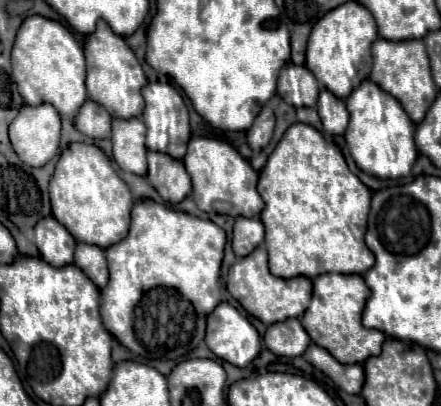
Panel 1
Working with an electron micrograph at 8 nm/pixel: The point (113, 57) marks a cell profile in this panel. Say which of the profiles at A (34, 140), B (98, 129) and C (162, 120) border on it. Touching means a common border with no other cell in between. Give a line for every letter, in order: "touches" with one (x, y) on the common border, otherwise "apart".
A: apart
B: touches (101, 105)
C: touches (142, 98)

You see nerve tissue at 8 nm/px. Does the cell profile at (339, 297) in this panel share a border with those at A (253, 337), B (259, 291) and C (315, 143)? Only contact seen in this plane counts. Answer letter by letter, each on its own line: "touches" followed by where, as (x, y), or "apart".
A: apart
B: touches (305, 310)
C: touches (338, 273)

